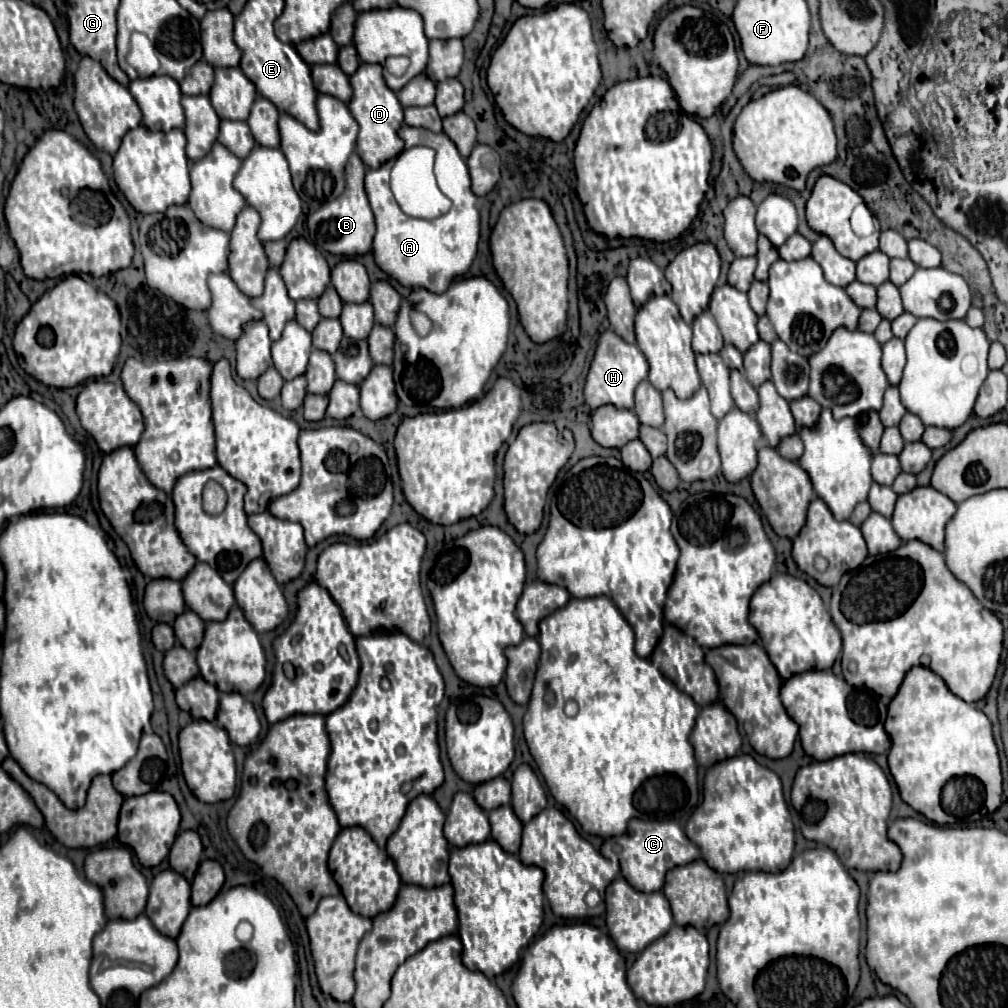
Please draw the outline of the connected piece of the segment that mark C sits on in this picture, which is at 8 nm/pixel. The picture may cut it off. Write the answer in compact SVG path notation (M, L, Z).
M634 818L630 822L628 832L608 838L604 841L600 851L606 858L611 858L611 850L618 852L618 862L620 862L620 872L638 892L656 892L664 884L664 876L670 868L690 864L700 856L700 850L694 842L688 840L684 830L676 822L648 822Z

